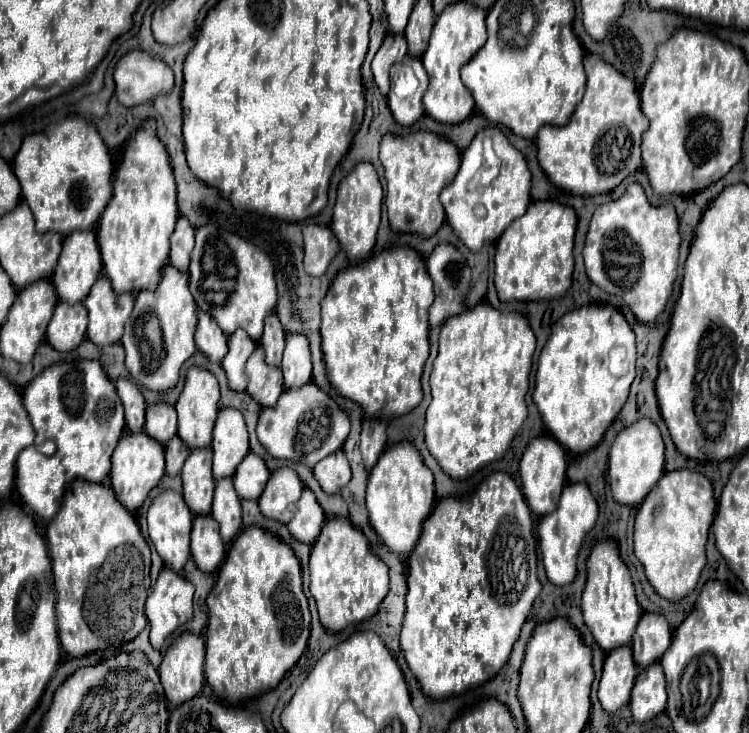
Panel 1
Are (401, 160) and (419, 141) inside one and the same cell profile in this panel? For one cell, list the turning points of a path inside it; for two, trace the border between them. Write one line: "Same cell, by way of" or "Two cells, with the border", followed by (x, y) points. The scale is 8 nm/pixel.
Same cell, by way of (405, 147)

